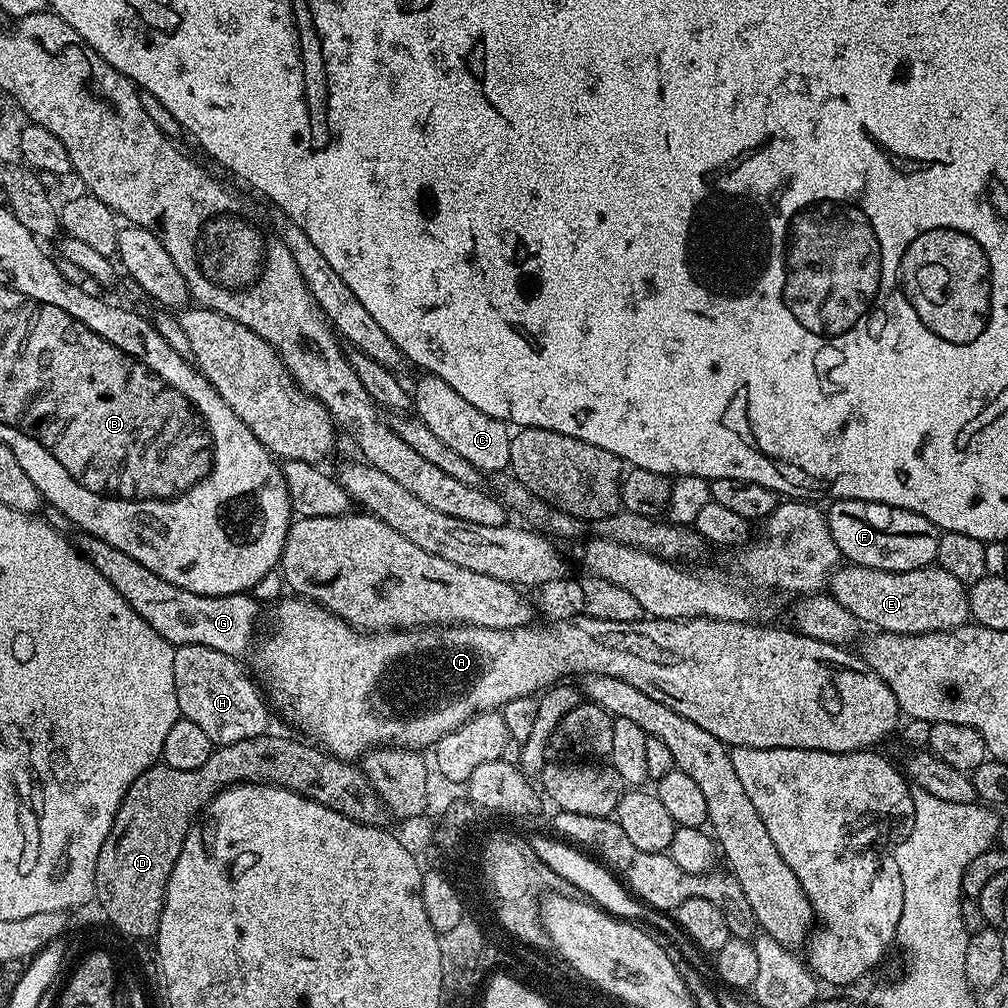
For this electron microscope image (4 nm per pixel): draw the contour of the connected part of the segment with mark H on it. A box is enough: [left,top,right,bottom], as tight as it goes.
[176,644,270,746]

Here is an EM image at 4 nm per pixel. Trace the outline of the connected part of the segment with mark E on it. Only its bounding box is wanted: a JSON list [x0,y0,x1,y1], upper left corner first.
[830,564,972,636]

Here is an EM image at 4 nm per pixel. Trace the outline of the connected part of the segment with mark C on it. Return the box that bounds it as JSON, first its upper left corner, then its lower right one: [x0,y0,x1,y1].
[414,374,513,474]

